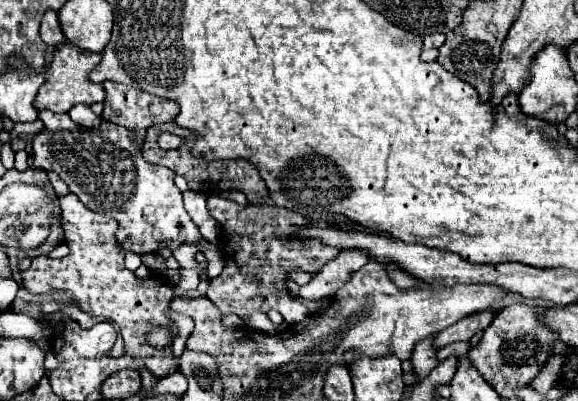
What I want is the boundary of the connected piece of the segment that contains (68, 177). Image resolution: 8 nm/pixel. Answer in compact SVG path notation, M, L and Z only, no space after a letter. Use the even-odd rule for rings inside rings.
M39 112L39 118L43 120L45 128L35 134L33 138L33 166L43 170L53 170L59 174L59 178L69 186L69 190L93 212L103 212L117 220L117 232L115 238L123 246L159 246L161 242L167 244L171 250L175 250L181 244L201 244L203 238L197 230L197 226L191 222L189 214L183 208L183 196L181 190L175 186L171 170L163 166L155 166L143 160L141 150L137 150L123 126L117 126L113 122L101 122L99 128L85 128L75 124L69 114L55 114L55 112Z

